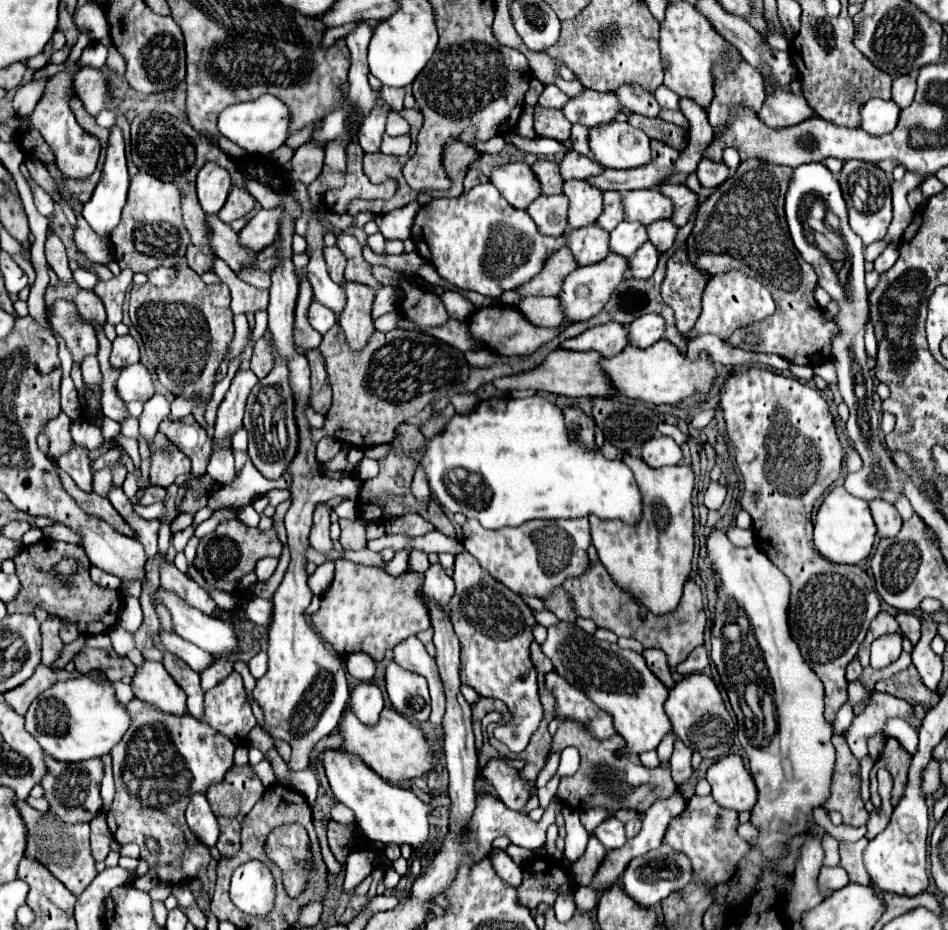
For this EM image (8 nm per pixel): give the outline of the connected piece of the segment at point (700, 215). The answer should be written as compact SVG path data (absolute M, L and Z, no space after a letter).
M758 158L742 160L740 166L732 172L732 176L720 184L714 194L710 194L696 212L696 224L688 236L688 260L708 276L716 276L720 272L740 270L746 276L752 276L760 280L772 294L776 302L776 310L772 316L756 324L758 334L758 352L778 354L784 360L792 364L804 364L804 366L818 366L828 362L830 358L830 338L836 332L836 326L832 322L822 320L822 310L814 300L814 288L816 288L816 272L814 268L800 260L800 254L796 252L792 238L788 234L788 224L784 220L784 192L788 188L788 180L792 178L792 168L788 166L776 166Z

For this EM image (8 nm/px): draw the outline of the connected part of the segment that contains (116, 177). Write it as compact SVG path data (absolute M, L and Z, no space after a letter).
M118 126L110 128L110 136L108 136L108 148L106 148L106 162L102 168L102 178L98 182L90 202L84 204L82 216L84 220L90 224L90 228L98 234L98 236L110 236L110 232L116 228L116 224L120 222L120 212L126 204L126 194L128 194L130 184L130 176L126 170L126 156L124 156L124 138L122 138L122 130Z

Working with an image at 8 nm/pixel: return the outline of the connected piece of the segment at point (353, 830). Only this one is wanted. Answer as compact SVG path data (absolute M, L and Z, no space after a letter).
M330 820L328 822L328 842L330 842L330 850L336 856L336 860L340 864L346 864L348 854L364 846L368 838L364 836L356 820L352 824L340 824L340 822Z

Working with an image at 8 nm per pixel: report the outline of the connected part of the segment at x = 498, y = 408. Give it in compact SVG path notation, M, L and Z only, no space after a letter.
M542 396L522 400L492 398L480 402L470 414L456 414L444 434L426 440L426 452L420 462L440 506L452 514L462 512L466 518L476 518L484 528L520 526L534 518L574 520L590 514L634 526L642 518L642 496L624 460L606 460L598 448L586 448L580 440L570 438L562 410Z

